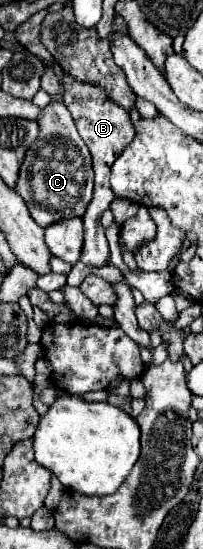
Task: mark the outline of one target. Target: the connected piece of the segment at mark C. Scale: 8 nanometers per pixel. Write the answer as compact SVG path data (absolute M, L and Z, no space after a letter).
M52 100L52 104L44 108L44 118L40 118L38 124L40 138L28 148L28 158L24 160L16 192L26 200L32 218L46 228L52 222L84 214L92 200L94 170L92 154L80 138L68 108L60 100Z

